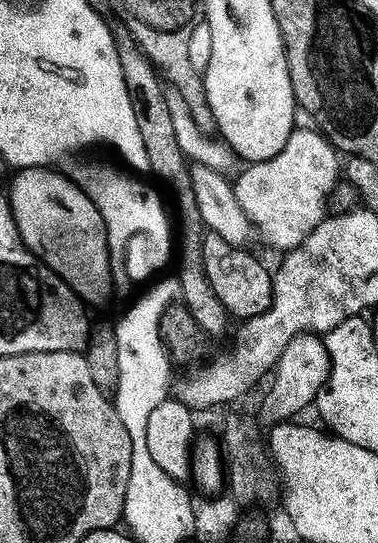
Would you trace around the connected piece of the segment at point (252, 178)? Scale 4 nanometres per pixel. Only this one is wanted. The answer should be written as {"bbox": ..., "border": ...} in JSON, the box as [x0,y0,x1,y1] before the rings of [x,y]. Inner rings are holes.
{"bbox":[233,128,340,251],"border":[[[295,128],[294,134],[284,143],[284,147],[272,159],[256,161],[245,166],[246,170],[233,182],[235,197],[239,200],[251,223],[254,225],[257,236],[263,237],[274,249],[289,251],[295,249],[327,216],[326,201],[334,184],[340,180],[340,154],[317,128]]]}

